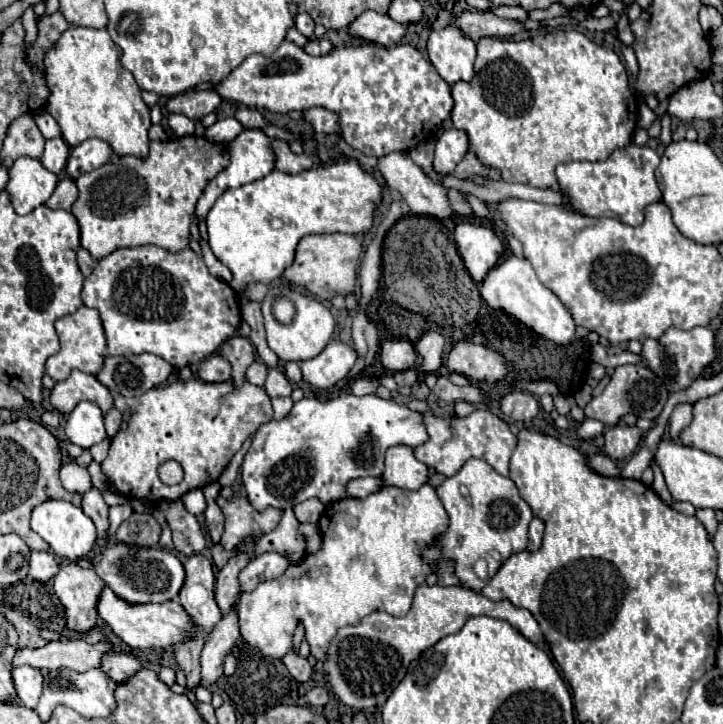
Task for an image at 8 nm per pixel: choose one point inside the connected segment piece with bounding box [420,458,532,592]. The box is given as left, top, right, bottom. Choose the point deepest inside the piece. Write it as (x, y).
(496, 525)

